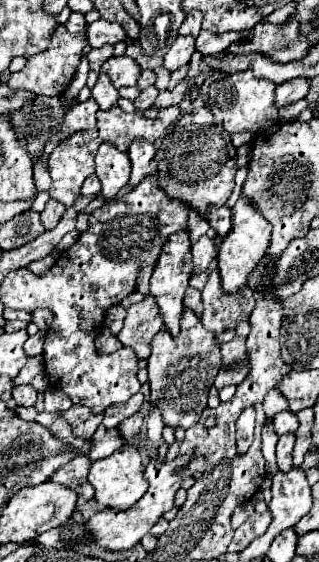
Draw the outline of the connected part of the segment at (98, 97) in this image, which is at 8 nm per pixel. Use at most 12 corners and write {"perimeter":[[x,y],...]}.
{"perimeter":[[99,73],[93,99],[103,111],[119,99],[117,89],[105,73]]}

